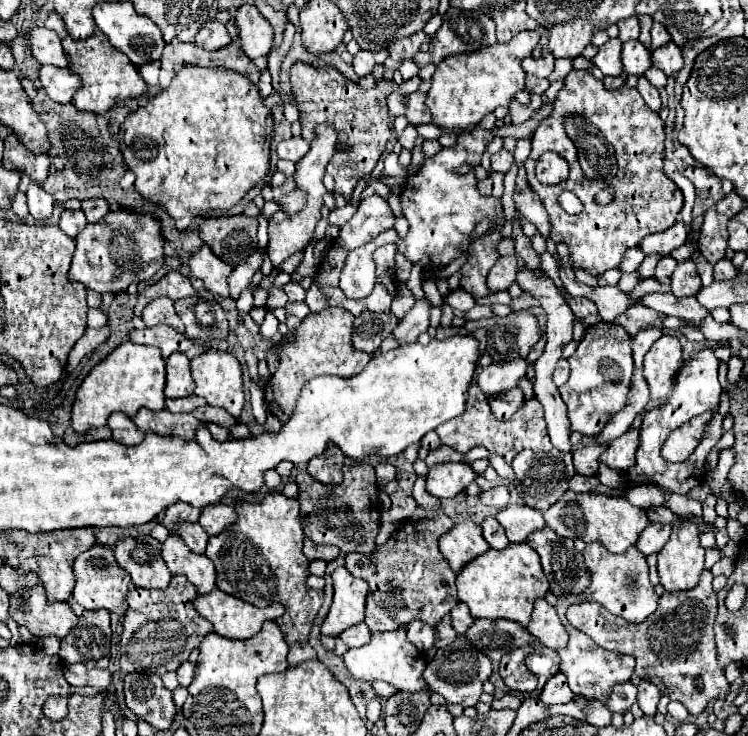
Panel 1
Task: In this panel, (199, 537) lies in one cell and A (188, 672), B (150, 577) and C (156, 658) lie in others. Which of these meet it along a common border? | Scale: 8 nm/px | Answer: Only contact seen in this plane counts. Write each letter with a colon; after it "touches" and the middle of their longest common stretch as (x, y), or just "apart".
A: apart
B: apart
C: apart

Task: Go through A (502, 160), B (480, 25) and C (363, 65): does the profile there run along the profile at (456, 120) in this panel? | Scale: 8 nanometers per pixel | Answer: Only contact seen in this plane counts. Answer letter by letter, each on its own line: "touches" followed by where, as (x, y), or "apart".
A: apart
B: touches (465, 52)
C: apart

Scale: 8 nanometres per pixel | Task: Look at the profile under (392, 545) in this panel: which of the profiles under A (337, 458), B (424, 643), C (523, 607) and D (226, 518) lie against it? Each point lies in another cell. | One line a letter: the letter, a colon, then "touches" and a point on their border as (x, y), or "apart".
A: apart
B: touches (420, 621)
C: touches (456, 587)
D: apart

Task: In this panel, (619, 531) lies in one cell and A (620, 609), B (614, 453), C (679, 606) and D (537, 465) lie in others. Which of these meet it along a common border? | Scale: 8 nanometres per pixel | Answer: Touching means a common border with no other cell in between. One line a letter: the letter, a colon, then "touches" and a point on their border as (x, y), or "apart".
A: touches (608, 549)
B: apart
C: apart
D: touches (555, 501)

